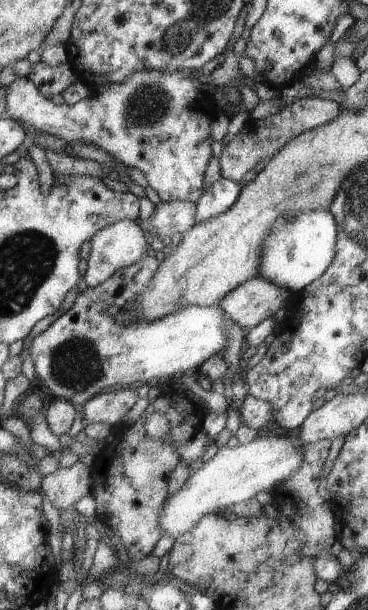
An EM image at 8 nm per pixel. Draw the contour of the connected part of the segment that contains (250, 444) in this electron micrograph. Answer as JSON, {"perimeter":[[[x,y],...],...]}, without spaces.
{"perimeter":[[[244,435],[239,445],[235,447],[226,445],[219,449],[212,459],[204,462],[202,467],[191,475],[182,489],[168,495],[163,511],[160,513],[160,529],[164,531],[162,535],[174,538],[180,537],[180,535],[192,531],[192,527],[196,527],[204,515],[214,514],[221,510],[227,511],[230,505],[242,503],[242,501],[248,502],[260,491],[270,493],[278,483],[283,483],[288,477],[292,477],[302,463],[304,463],[304,453],[302,453],[302,449],[298,449],[294,439],[290,439],[290,437],[252,437],[251,435]]]}

